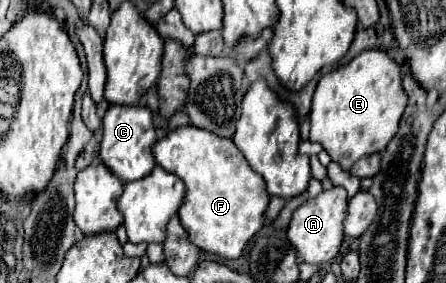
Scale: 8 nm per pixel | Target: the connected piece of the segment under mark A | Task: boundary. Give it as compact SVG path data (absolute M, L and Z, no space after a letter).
M333 187L331 191L323 191L315 199L303 201L291 215L287 227L287 239L295 247L299 259L309 265L329 263L343 243L343 219L347 213L347 193L343 187Z

